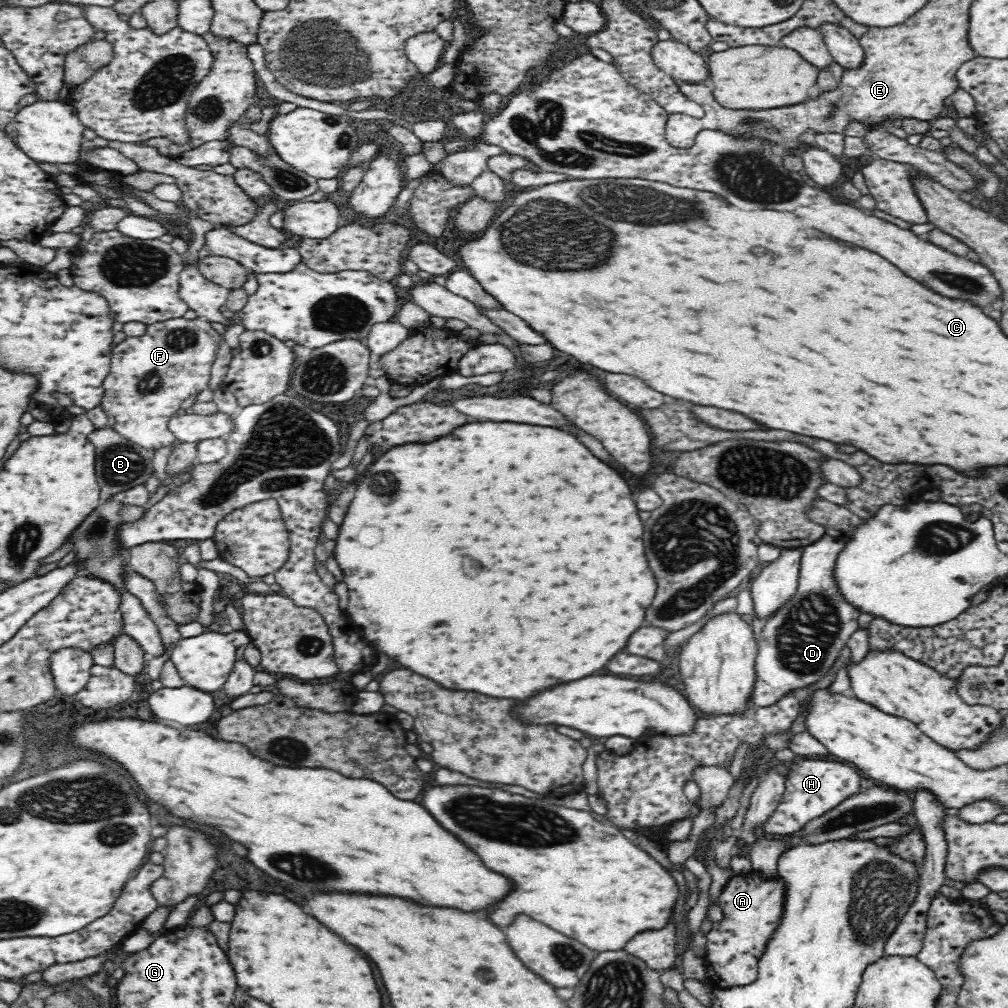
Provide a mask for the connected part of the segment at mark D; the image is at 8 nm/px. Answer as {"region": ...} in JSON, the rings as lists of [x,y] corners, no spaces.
{"region":[[[824,535],[814,544],[802,549],[798,588],[788,602],[776,610],[769,619],[766,619],[766,624],[762,629],[755,658],[756,680],[749,704],[759,707],[770,706],[777,703],[782,697],[790,695],[794,689],[800,690],[820,680],[830,670],[850,636],[858,630],[857,620],[860,611],[844,599],[843,594],[838,591],[838,583],[834,577],[836,558],[844,546],[846,546],[846,542]]]}

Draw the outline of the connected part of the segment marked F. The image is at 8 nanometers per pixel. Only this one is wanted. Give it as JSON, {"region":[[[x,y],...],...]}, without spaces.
{"region":[[[200,317],[156,322],[147,326],[143,336],[126,338],[113,348],[111,369],[103,382],[105,392],[100,407],[107,416],[106,426],[148,450],[158,450],[172,444],[177,438],[168,429],[168,422],[180,410],[184,400],[208,389],[210,368],[217,358],[222,340],[223,336],[212,328],[211,322]]]}

